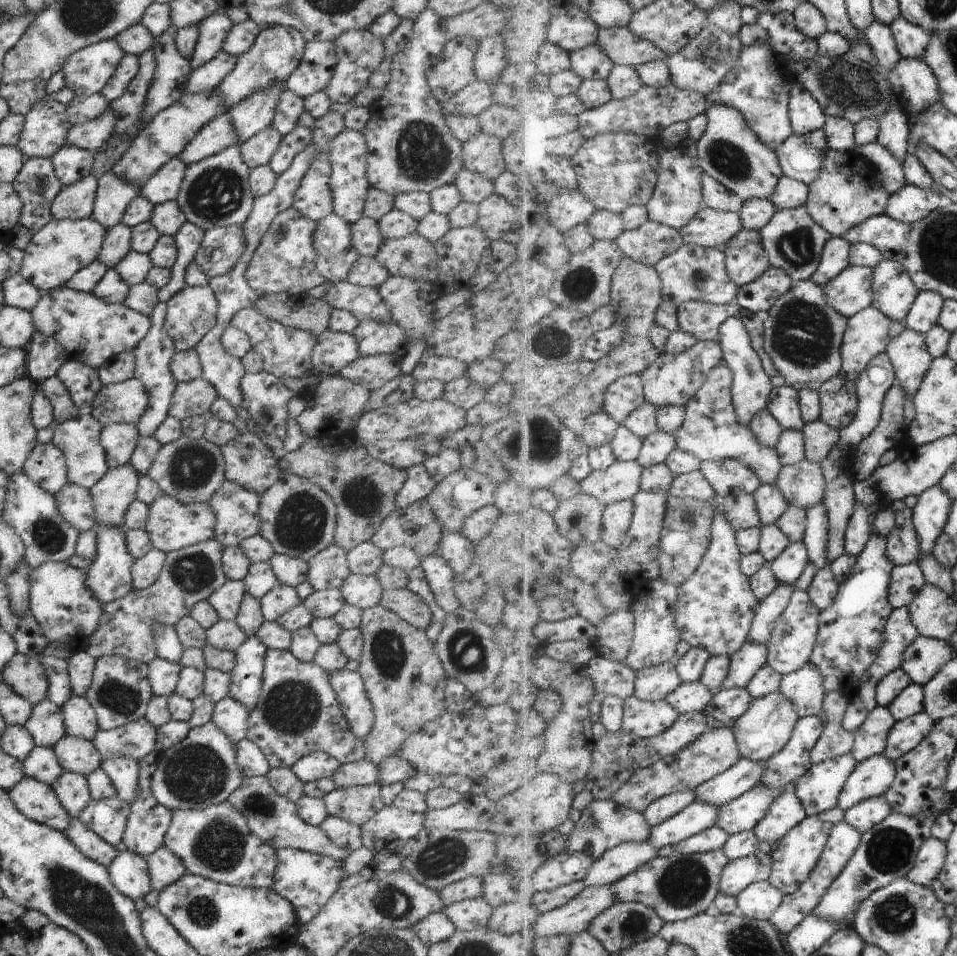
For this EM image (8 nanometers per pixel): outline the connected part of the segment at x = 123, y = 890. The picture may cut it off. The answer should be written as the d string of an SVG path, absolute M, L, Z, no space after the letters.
M121 847L107 868L116 890L130 900L144 898L152 890L148 863L143 856Z

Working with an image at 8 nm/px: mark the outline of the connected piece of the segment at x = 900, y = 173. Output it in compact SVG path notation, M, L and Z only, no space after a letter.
M880 141L866 144L858 149L869 164L878 169L882 182L884 182L884 188L890 192L891 197L909 185L905 162L896 158L896 154L892 154L884 144L880 144Z

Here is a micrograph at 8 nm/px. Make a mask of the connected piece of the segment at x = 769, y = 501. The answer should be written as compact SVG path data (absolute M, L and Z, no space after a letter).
M763 484L755 494L762 517L762 527L777 524L778 520L790 510L791 504L777 484Z

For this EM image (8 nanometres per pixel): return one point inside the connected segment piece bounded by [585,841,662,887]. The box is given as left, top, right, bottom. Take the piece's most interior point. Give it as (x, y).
(617, 864)

